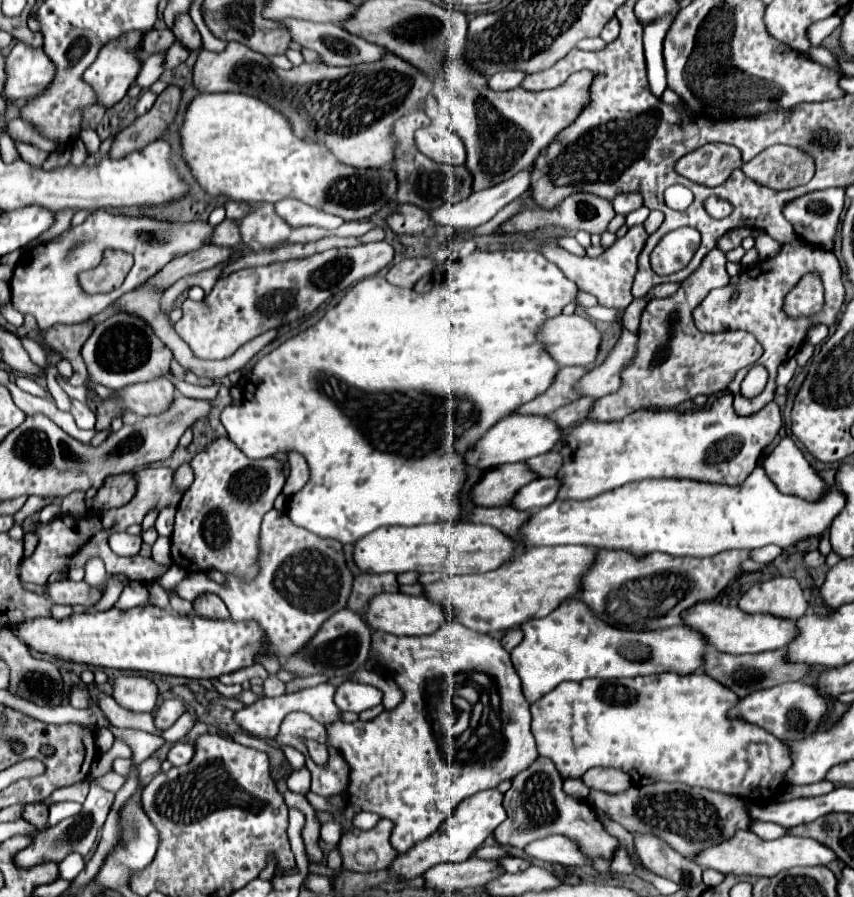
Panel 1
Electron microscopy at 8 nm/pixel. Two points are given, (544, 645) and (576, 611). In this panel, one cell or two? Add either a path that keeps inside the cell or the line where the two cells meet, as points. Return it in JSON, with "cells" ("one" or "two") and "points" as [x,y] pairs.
{"cells":"one","points":[[558,632]]}

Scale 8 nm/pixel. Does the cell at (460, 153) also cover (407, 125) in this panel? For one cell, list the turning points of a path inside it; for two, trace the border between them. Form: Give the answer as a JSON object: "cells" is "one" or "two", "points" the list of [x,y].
{"cells":"two","points":[[418,130],[414,134],[415,145],[424,156],[430,157],[438,164],[448,166],[464,165]]}

